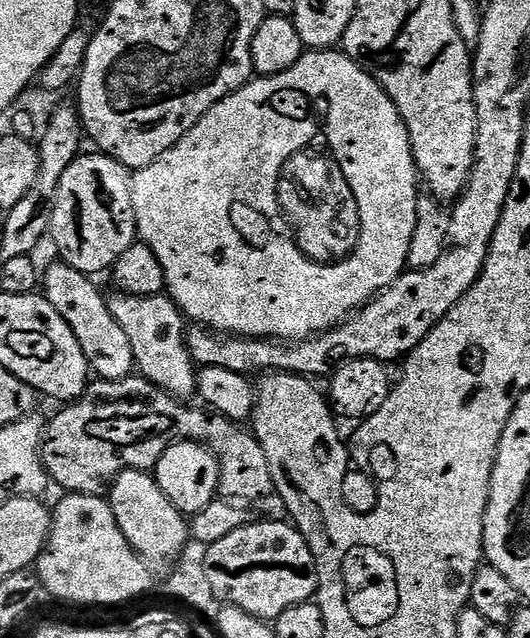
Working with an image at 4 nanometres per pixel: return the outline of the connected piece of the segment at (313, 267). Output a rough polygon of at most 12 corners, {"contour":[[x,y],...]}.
{"contour":[[341,49],[132,178],[191,323],[326,333],[407,269],[408,128]]}

